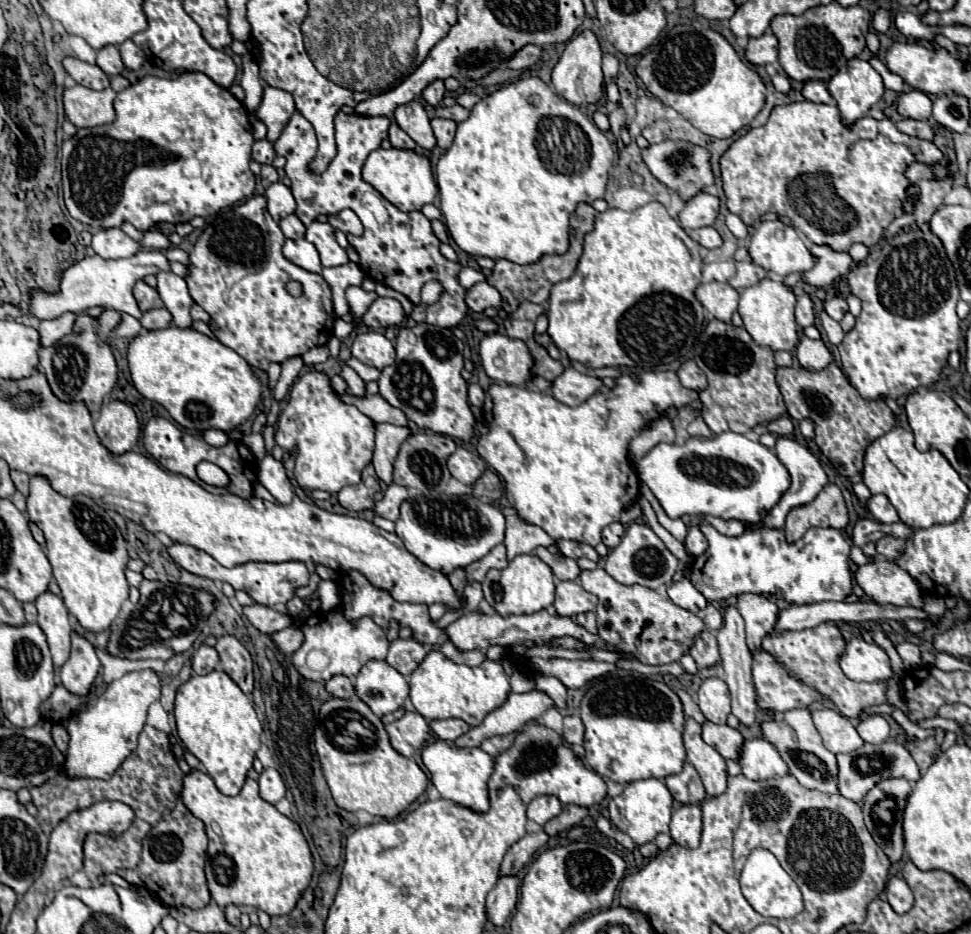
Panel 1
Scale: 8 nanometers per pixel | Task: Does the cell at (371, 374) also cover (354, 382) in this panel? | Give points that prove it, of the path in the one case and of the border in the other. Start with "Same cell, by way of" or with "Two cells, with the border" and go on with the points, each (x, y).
Two cells, with the border (342, 366), (350, 365), (357, 372), (357, 375), (359, 375), (359, 377), (361, 377), (361, 379), (363, 379), (363, 381), (365, 381), (366, 383)

